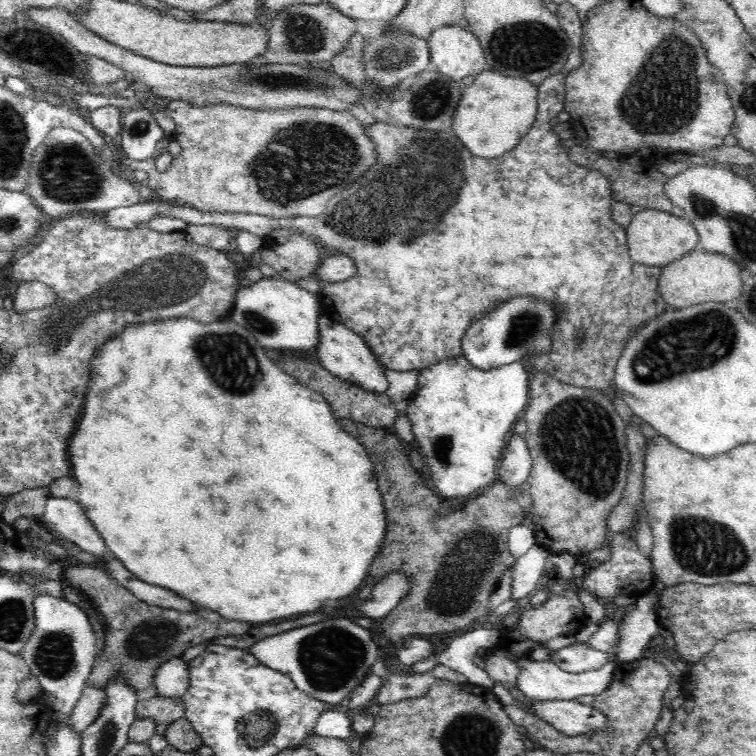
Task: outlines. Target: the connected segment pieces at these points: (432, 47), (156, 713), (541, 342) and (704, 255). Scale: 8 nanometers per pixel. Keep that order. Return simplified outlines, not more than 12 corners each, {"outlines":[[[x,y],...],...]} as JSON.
{"outlines":[[[436,28],[428,39],[431,65],[460,82],[488,69],[468,28]],[[182,697],[138,700],[137,718],[166,726],[184,717]],[[514,298],[468,328],[461,354],[492,370],[549,353],[556,314]],[[700,246],[664,267],[669,308],[737,300],[736,260]]]}

